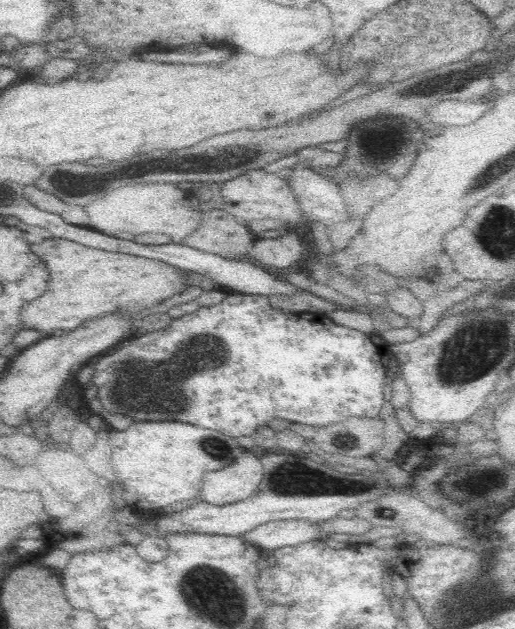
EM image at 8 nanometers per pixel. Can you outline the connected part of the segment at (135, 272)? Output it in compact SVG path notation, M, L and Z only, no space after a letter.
M44 239L38 245L30 245L30 251L46 263L50 273L50 287L46 293L42 293L42 297L22 307L20 321L28 329L46 333L58 327L72 331L84 321L112 313L116 309L136 313L192 286L185 279L187 275L182 275L184 269L170 267L162 261L146 257L84 247L66 239Z

